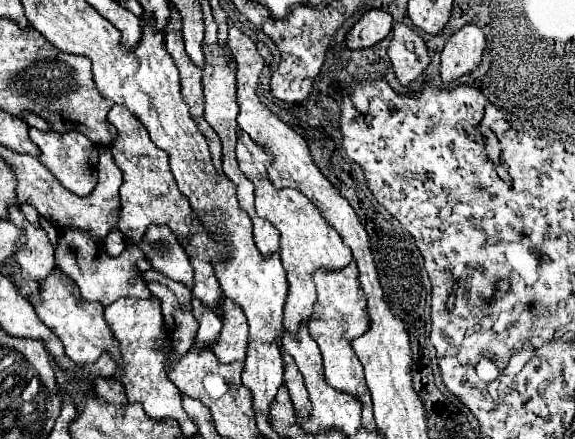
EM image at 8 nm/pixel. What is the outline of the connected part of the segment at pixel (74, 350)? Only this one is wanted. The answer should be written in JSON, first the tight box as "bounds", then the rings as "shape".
{"bounds":[34,271,118,363],"shape":[[[52,271],[46,279],[40,281],[40,291],[38,291],[38,301],[34,303],[36,315],[50,327],[58,339],[64,343],[66,355],[78,363],[94,363],[104,351],[112,355],[114,361],[118,361],[118,343],[114,343],[114,337],[110,333],[108,323],[104,321],[104,307],[100,303],[88,303],[80,297],[78,285],[64,275],[62,271]]]}

